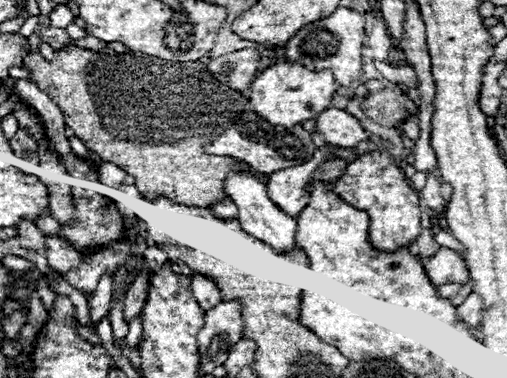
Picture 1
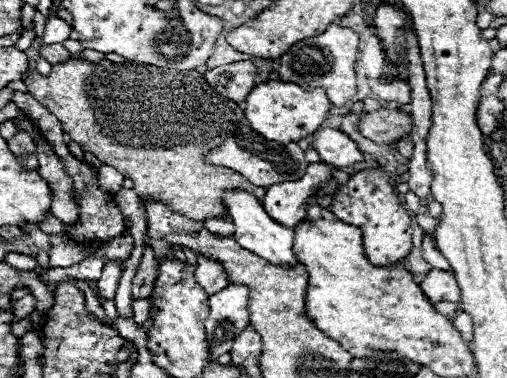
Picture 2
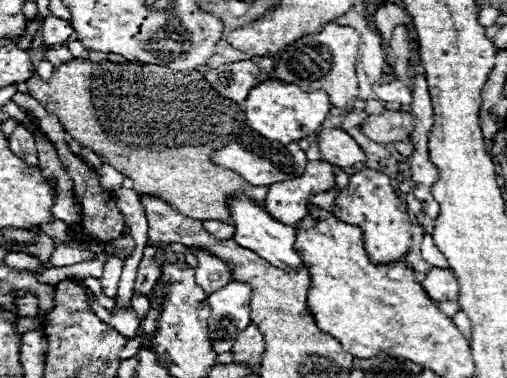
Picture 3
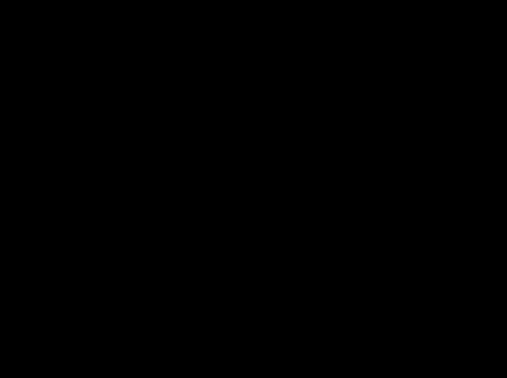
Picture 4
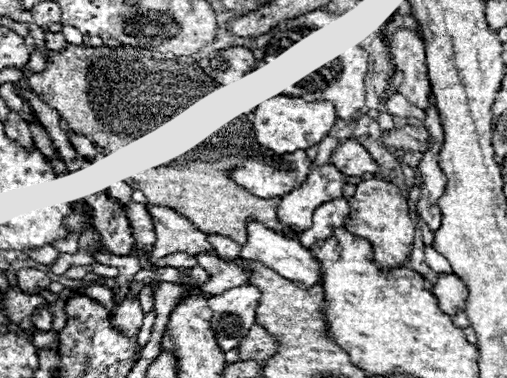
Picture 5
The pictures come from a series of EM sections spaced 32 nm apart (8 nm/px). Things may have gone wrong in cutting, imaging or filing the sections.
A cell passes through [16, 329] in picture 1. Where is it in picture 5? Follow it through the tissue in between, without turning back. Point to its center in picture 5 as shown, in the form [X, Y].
[44, 321]

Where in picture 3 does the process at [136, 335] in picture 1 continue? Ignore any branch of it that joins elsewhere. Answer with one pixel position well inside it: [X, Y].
[140, 303]

